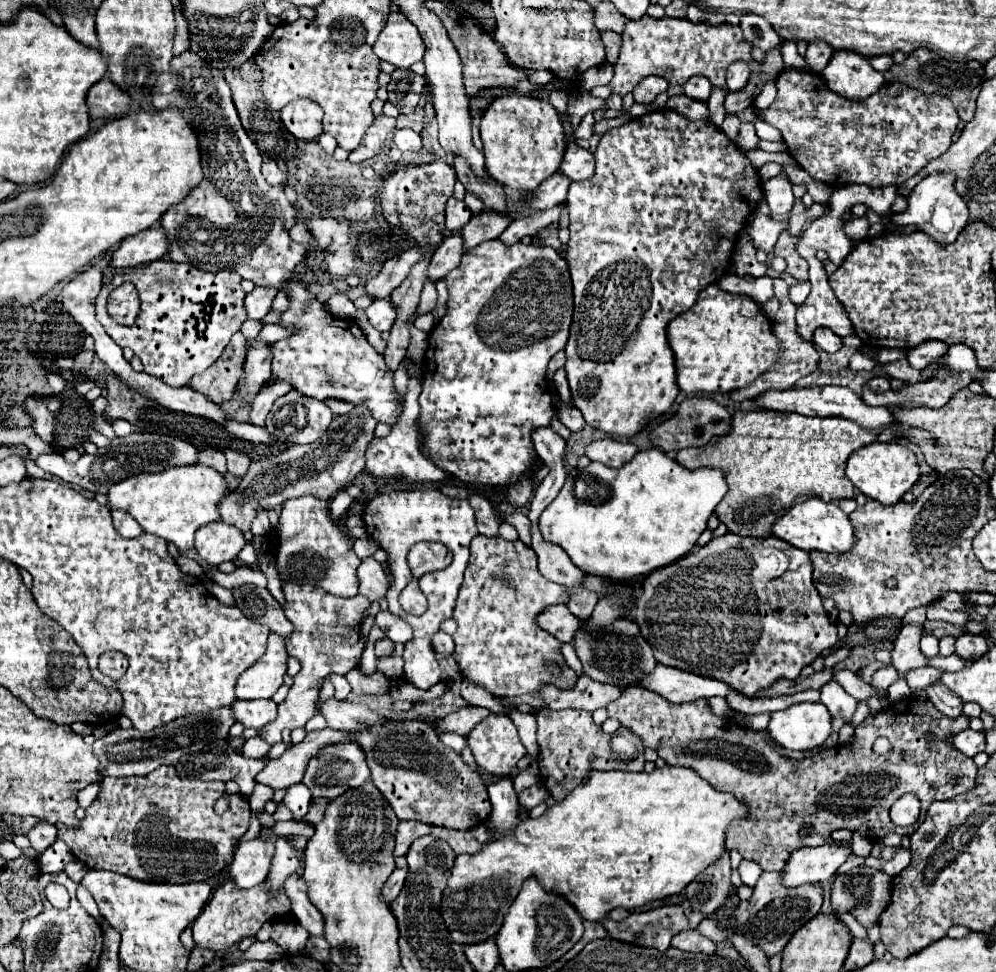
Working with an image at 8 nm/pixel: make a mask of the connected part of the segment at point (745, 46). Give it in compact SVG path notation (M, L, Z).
M645 16L639 22L627 22L623 36L623 46L621 54L615 62L615 74L611 80L613 94L625 96L629 94L641 78L649 74L657 74L667 78L671 84L683 84L691 76L701 74L709 78L713 86L725 88L725 72L729 64L733 62L745 62L753 74L761 72L761 62L757 62L751 56L751 46L749 42L743 40L741 28L733 24L719 24L719 26L709 26L709 24L693 24L687 18L651 18Z

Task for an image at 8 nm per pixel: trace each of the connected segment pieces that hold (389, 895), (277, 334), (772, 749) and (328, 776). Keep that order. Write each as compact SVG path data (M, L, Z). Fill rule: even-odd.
M397 868L397 870L389 876L389 880L385 882L385 888L381 890L381 894L383 894L383 898L385 898L387 902L393 902L393 900L399 896L399 892L401 892L401 888L403 888L403 882L405 882L405 876L407 876L407 868Z
M265 324L263 328L261 328L261 332L259 332L259 338L261 338L261 342L269 342L269 344L273 344L273 342L277 342L277 338L281 340L281 338L285 338L289 332L287 330L281 330L281 326L277 326L277 324Z
M633 686L633 688L625 688L621 692L621 698L617 698L617 702L611 702L605 710L607 710L609 718L617 718L623 728L635 732L643 740L643 746L657 750L657 754L669 766L689 766L697 774L701 774L701 778L705 778L713 788L717 788L721 792L729 792L735 798L747 802L751 806L751 818L737 820L729 826L727 850L737 850L743 858L755 860L763 870L779 872L783 868L783 864L787 862L787 856L793 850L803 848L803 846L823 846L823 844L827 844L829 834L833 830L847 828L851 832L861 832L863 836L871 838L873 842L877 842L893 832L909 836L921 824L921 818L909 828L899 828L889 818L889 808L903 794L915 794L921 800L923 810L925 810L927 804L933 804L935 800L951 800L959 794L973 790L975 778L977 778L977 766L975 766L973 758L959 754L957 750L953 750L953 746L949 746L949 738L953 738L953 734L959 734L969 726L969 718L965 714L961 714L955 720L945 718L945 716L937 716L937 718L921 716L921 714L911 712L909 704L931 704L931 702L917 702L913 698L899 700L899 702L891 704L889 708L885 708L883 712L879 712L877 716L865 718L855 728L857 736L851 746L827 748L827 750L823 750L823 754L819 754L815 758L807 758L807 760L793 760L793 758L779 754L779 750L777 750L779 746L773 742L773 738L769 738L767 730L755 732L751 728L739 726L731 718L719 718L717 714L713 714L713 710L709 708L705 698L685 702L685 704L673 704L673 702L665 702L665 698L659 698L659 694L651 694L649 690L645 690L641 686ZM925 732L933 732L937 736L933 750L929 748L929 744L923 738ZM879 736L889 738L889 742L893 746L889 754L873 752L873 742ZM955 776L961 776L957 784L953 784ZM803 824L813 824L813 828L815 828L815 832L807 838L797 836L797 830Z
M345 742L345 744L327 746L327 748L323 748L323 752L319 756L313 756L309 766L307 766L303 784L309 786L309 790L311 790L311 794L315 798L321 796L321 798L333 800L333 798L345 794L349 788L361 786L361 784L365 784L369 780L371 780L371 774L369 774L369 766L365 762L365 752L355 742ZM329 754L337 754L337 756L329 758Z

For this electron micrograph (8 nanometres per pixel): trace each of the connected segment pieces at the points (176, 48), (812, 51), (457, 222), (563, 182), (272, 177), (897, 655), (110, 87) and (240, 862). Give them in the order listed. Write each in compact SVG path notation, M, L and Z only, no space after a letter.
M175 12L175 18L177 18L177 30L175 30L173 52L175 52L175 56L179 56L179 54L191 50L191 42L189 42L189 24L187 24L185 14Z
M815 40L815 42L809 42L805 60L807 60L807 64L809 64L815 72L821 72L821 70L829 64L833 52L835 52L835 50L833 50L827 42L819 42L819 40Z
M449 198L447 202L447 210L445 210L447 218L445 218L445 226L449 232L457 232L461 230L469 220L471 220L471 210L465 202L459 202L455 198Z
M561 172L553 174L551 178L547 178L547 180L531 194L531 202L529 202L531 208L547 210L547 208L553 208L553 206L565 202L569 184L571 184L571 180L565 178L565 174L561 174Z
M265 162L261 170L263 170L265 180L267 180L271 186L287 186L289 174L287 174L287 172L283 172L275 162Z
M907 624L899 630L899 634L891 646L891 658L893 658L893 666L899 672L899 680L889 686L889 694L891 694L891 698L893 698L893 694L907 696L911 690L905 682L905 674L913 668L921 668L927 664L925 656L919 650L919 628L915 624Z
M109 78L99 80L87 92L87 108L93 120L97 118L115 118L129 112L131 98L123 94Z
M255 838L249 842L241 842L231 862L231 880L243 890L265 882L271 858L273 858L271 838L269 840Z

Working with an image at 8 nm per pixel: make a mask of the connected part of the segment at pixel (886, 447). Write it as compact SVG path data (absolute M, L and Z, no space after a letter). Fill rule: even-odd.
M873 442L873 444L867 444L867 446L855 450L849 456L845 474L853 482L853 486L857 490L861 490L867 498L877 500L881 504L895 504L919 480L921 470L919 470L919 464L917 464L917 456L905 444Z

